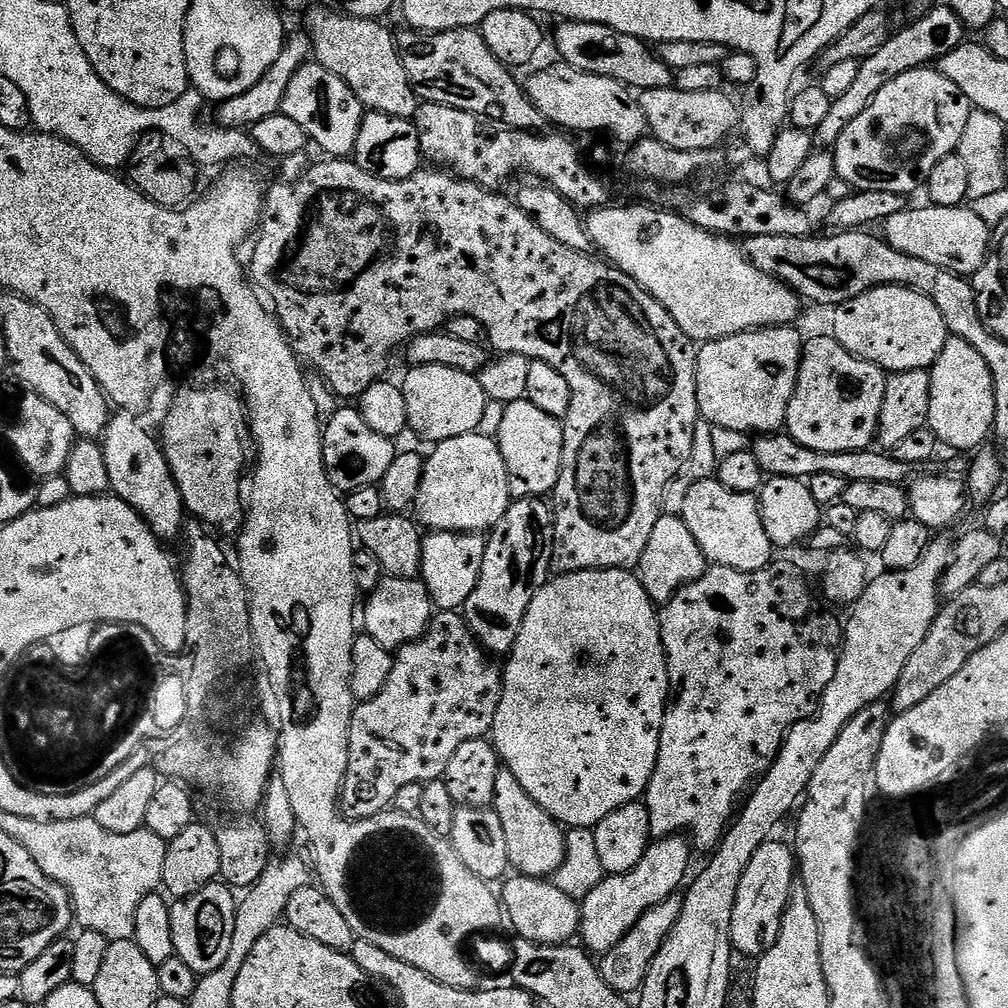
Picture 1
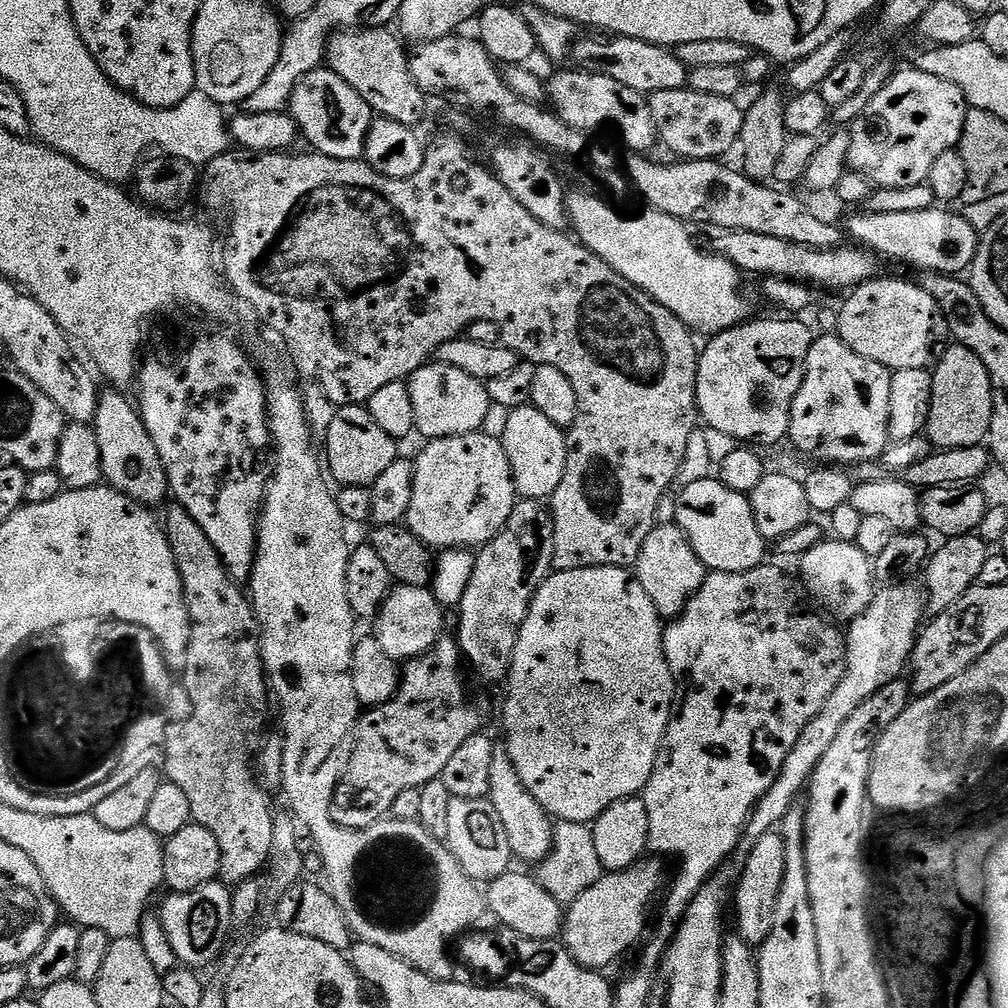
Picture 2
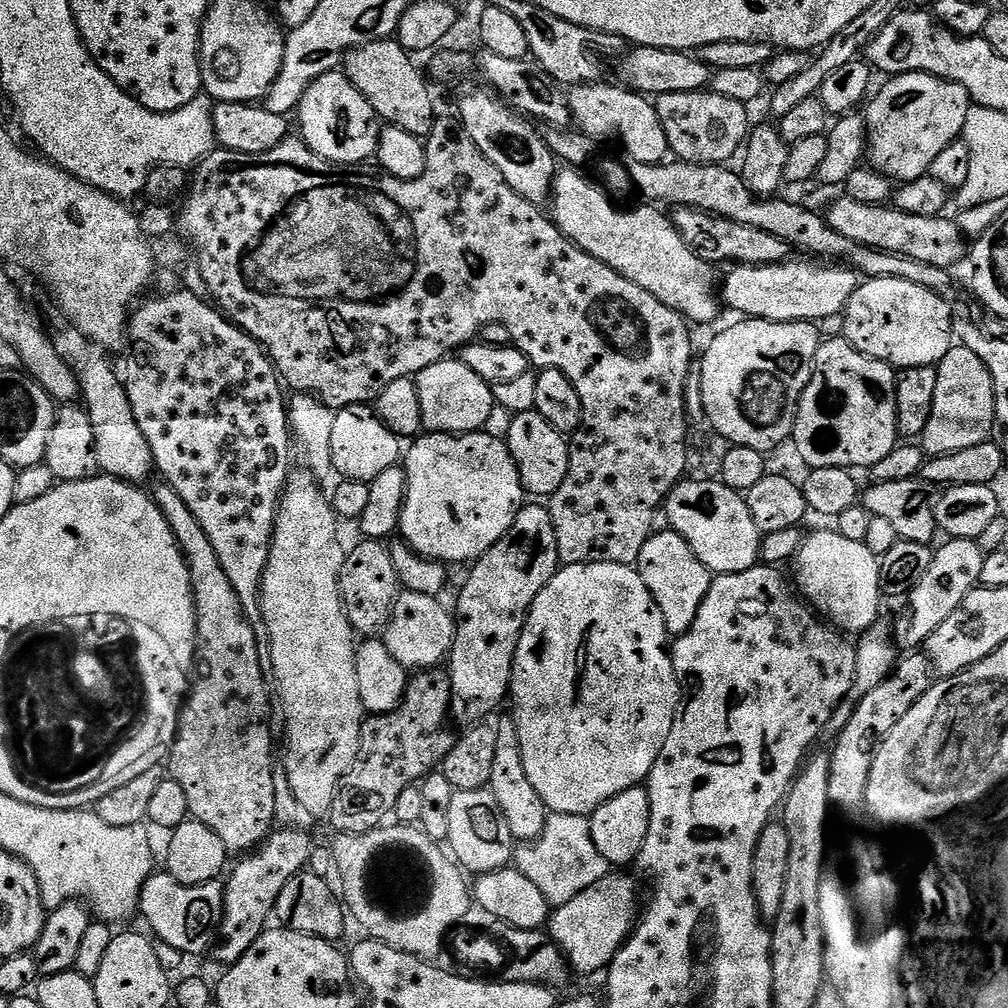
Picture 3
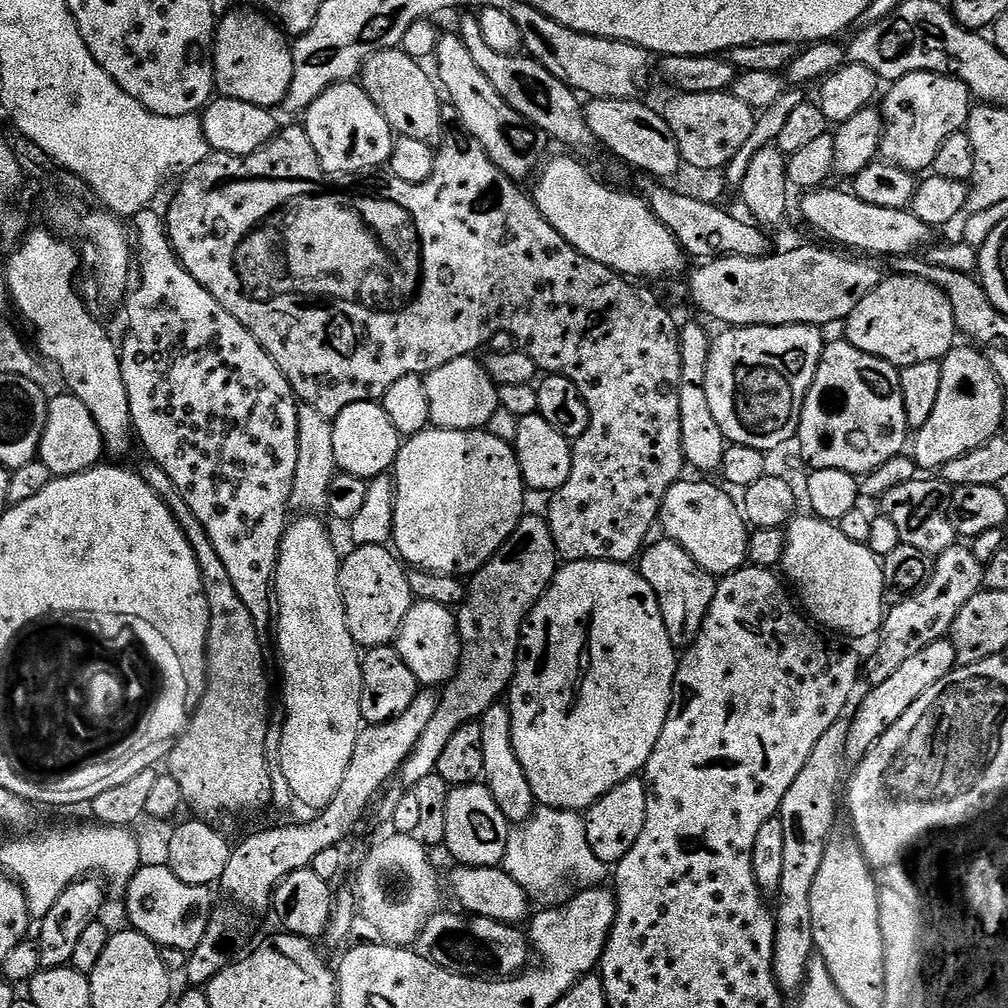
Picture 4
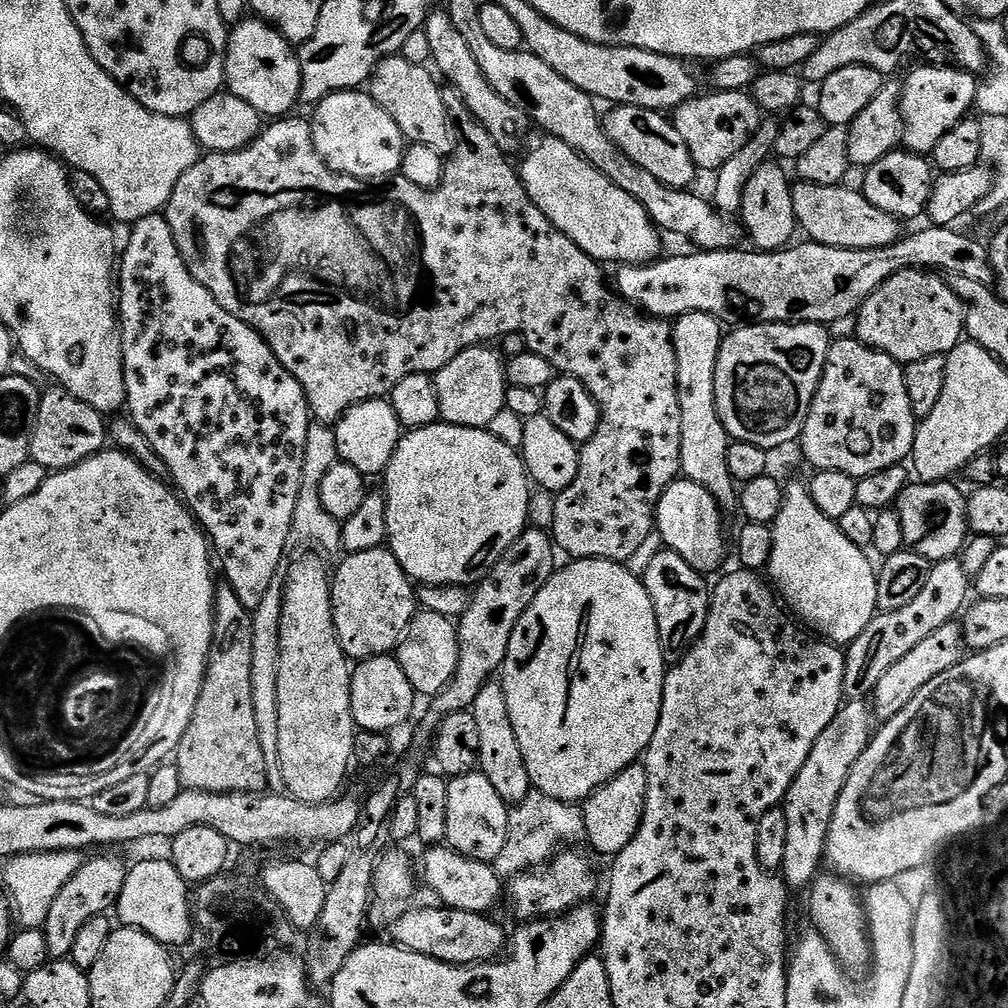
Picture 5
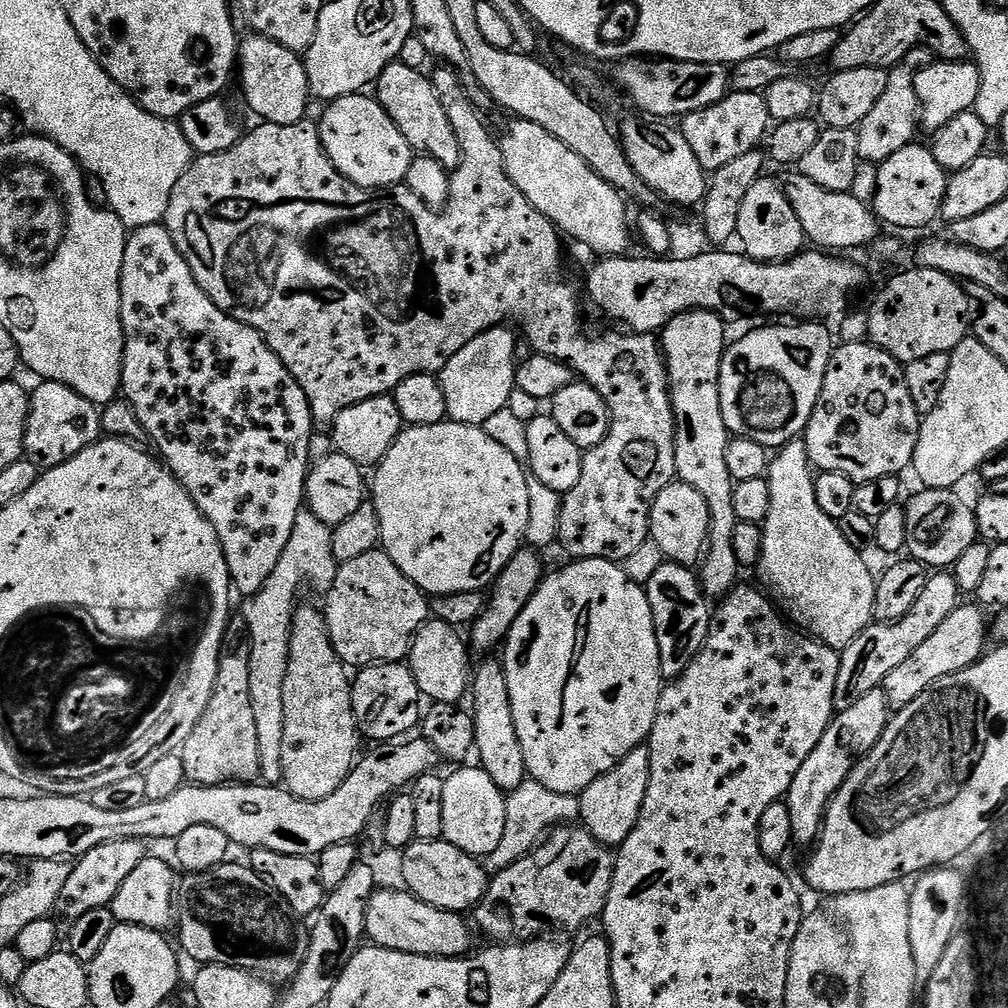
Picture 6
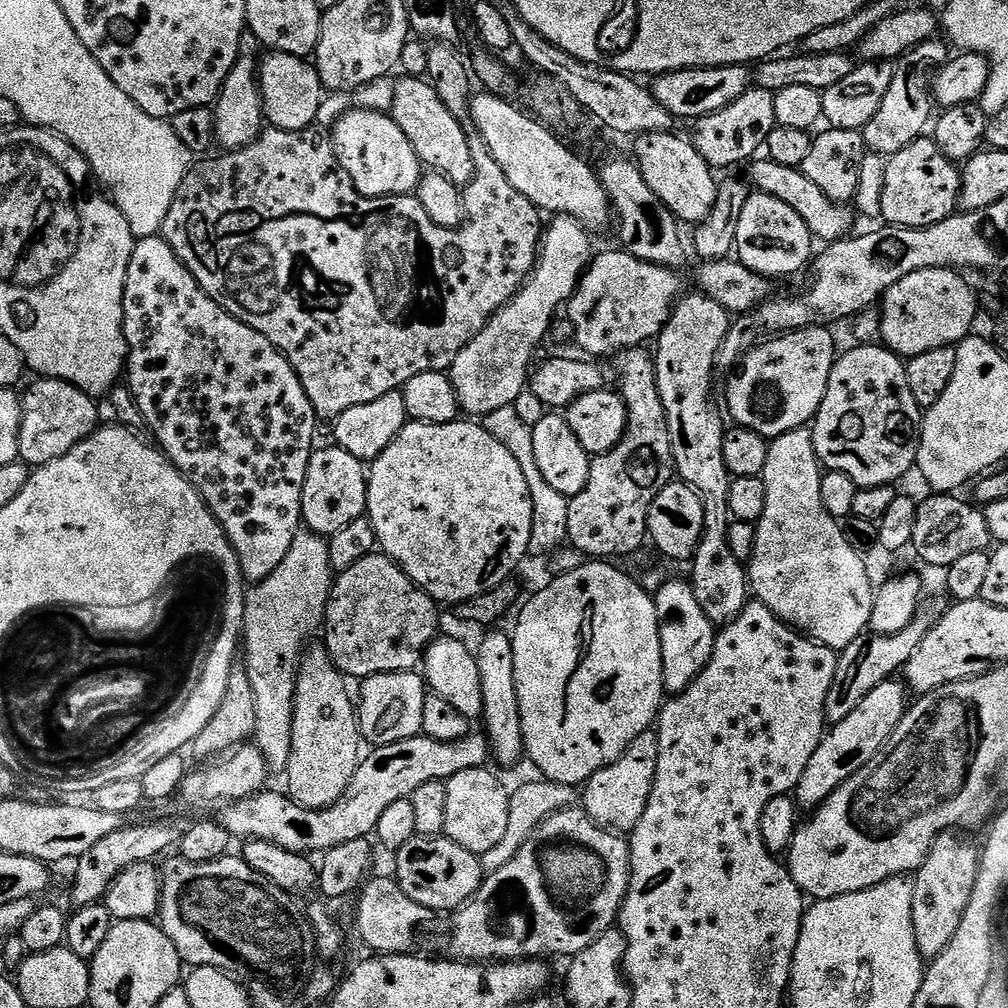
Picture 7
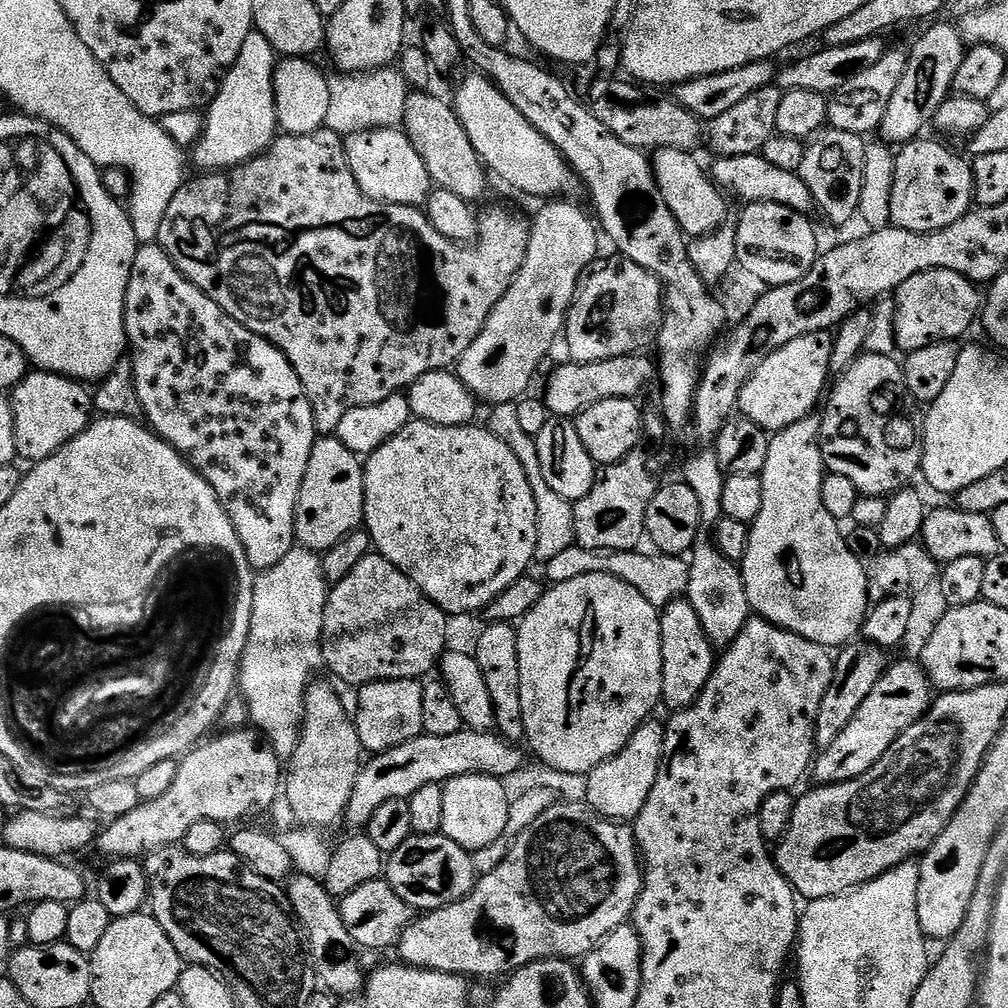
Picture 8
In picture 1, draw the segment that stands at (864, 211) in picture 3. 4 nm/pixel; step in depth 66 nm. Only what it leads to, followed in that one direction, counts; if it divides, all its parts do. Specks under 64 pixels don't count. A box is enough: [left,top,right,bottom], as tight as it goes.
[883,206,990,278]

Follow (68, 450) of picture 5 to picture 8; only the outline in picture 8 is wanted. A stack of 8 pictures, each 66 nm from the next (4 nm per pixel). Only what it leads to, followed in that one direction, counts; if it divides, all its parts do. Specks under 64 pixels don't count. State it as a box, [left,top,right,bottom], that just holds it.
[11,370,94,462]

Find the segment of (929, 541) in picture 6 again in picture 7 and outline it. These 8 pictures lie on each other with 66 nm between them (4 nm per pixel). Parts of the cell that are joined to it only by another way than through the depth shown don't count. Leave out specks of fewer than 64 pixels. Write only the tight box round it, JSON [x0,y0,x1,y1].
[911,494,993,567]

